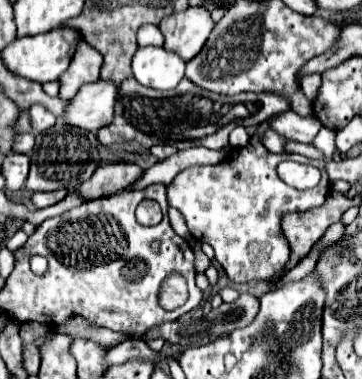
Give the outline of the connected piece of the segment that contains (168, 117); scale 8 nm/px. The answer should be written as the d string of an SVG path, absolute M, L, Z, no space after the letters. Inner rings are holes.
M130 77L120 85L114 123L98 131L98 141L102 141L106 147L136 141L144 151L148 151L152 145L172 145L176 149L202 145L206 149L222 149L228 145L228 135L236 125L260 125L262 121L270 119L270 115L282 111L290 111L290 99L280 93L240 93L228 97L206 91L194 85L188 77L184 77L176 89L158 91L142 87L140 83L136 83L134 77ZM238 103L246 107L248 115L244 119L228 121L228 109Z

